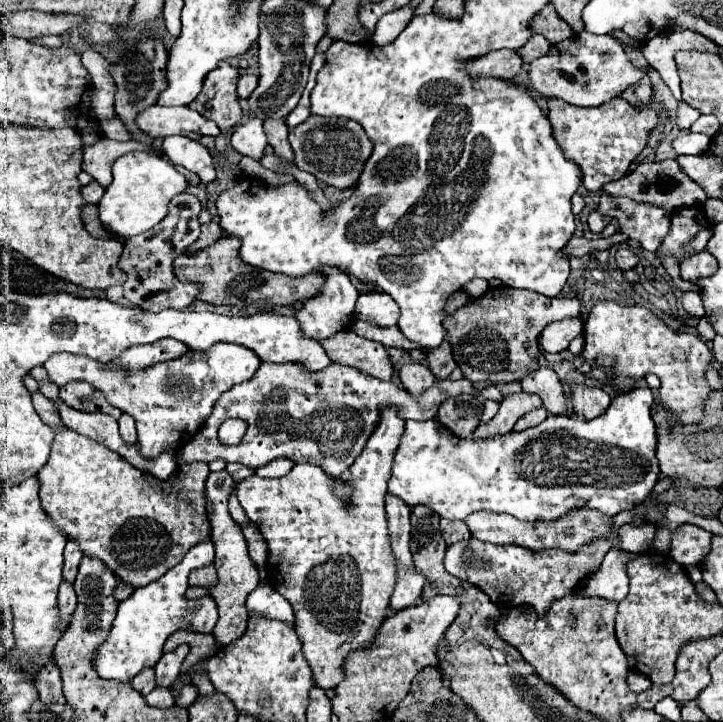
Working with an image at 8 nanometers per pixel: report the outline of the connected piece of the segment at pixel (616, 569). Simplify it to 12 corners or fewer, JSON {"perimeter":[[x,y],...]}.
{"perimeter":[[612,548],[598,574],[576,592],[620,602],[628,594],[626,564],[636,554]]}

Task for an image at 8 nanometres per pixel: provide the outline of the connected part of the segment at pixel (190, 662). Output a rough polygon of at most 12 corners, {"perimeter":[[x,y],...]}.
{"perimeter":[[174,632],[164,644],[164,653],[180,644],[190,646],[182,664],[186,674],[194,664],[218,652],[212,634]]}

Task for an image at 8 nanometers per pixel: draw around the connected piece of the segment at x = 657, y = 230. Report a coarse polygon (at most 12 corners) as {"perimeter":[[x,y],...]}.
{"perimeter":[[602,192],[598,212],[619,231],[656,252],[670,232],[660,206]]}

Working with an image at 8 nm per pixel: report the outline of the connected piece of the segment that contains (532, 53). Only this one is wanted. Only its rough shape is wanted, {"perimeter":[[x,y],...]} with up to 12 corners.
{"perimeter":[[534,36],[518,50],[526,64],[550,52],[544,36]]}

